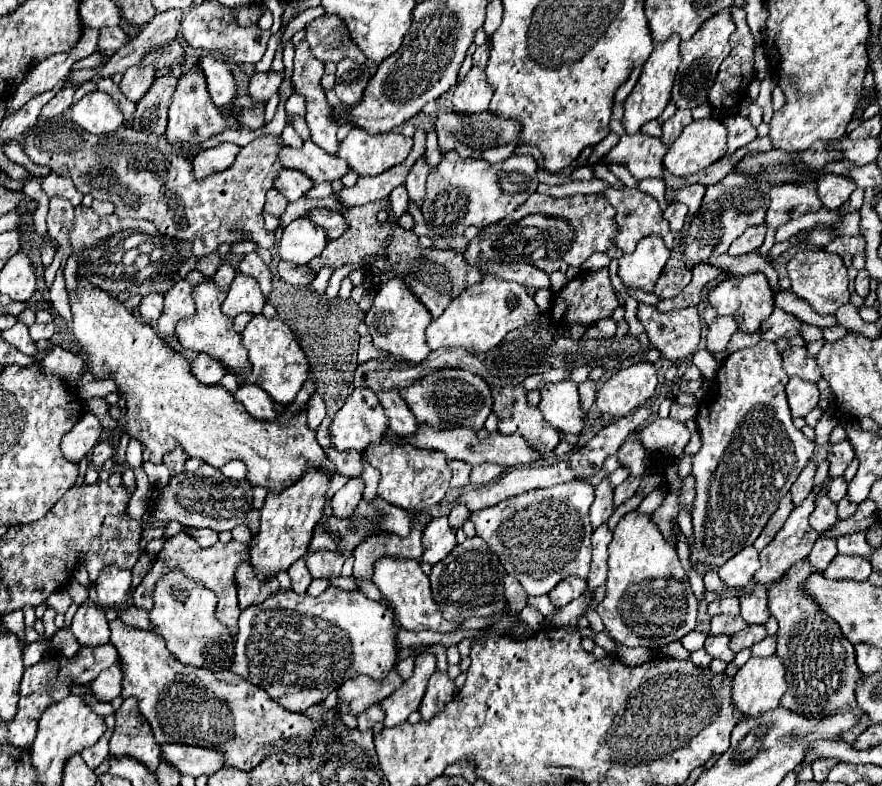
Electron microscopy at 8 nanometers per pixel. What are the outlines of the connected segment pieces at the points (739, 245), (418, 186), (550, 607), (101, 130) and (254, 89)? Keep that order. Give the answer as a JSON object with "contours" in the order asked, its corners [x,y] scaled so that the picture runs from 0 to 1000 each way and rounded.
{"contours":[[[[861,286],[856,291],[847,291],[847,296],[842,296],[831,312],[829,317],[824,319],[827,324],[845,324],[849,319],[858,319],[863,312],[865,312],[865,304],[867,304],[867,294],[870,294],[870,286]]],[[[482,197],[475,200],[475,205],[468,210],[468,215],[464,218],[461,223],[461,230],[459,230],[459,238],[464,243],[464,251],[477,261],[480,258],[480,246],[482,246],[482,228],[486,223],[486,210],[484,210],[484,202]]],[[[611,757],[611,760],[598,760],[598,770],[604,770],[609,772],[618,785],[625,785],[629,780],[634,780],[636,772],[629,772],[625,765],[622,765],[622,757]]],[[[117,116],[99,118],[92,128],[80,136],[80,151],[96,167],[108,172],[121,172],[139,159],[139,146],[126,121]]],[[[310,90],[287,95],[285,106],[282,106],[282,123],[289,131],[303,131],[305,123],[314,118],[319,103],[321,103],[321,95],[314,95]]]]}

